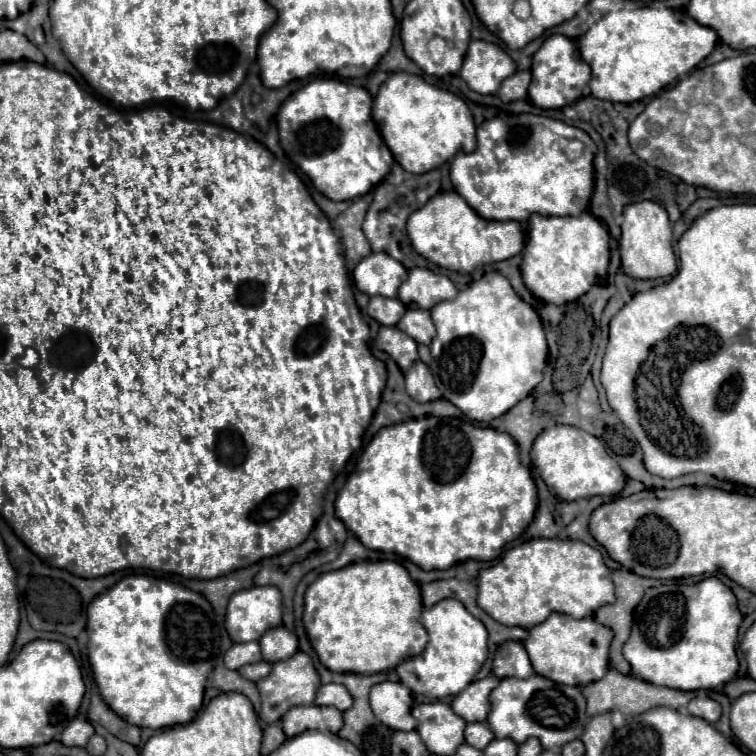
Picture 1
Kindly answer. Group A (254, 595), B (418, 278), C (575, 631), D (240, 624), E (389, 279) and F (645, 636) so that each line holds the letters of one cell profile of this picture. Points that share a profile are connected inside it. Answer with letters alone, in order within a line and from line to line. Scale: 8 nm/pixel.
A D
B
C
E
F

